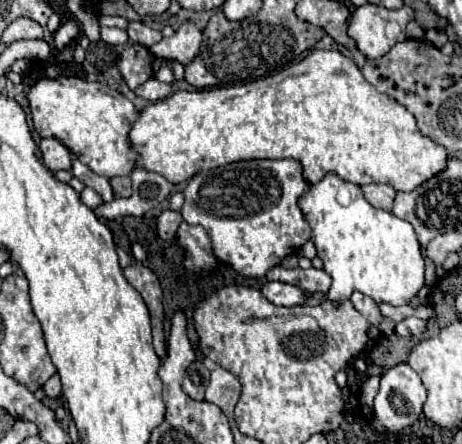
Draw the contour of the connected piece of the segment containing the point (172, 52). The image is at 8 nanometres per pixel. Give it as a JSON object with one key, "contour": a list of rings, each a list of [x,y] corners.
{"contour":[[[184,22],[170,38],[162,38],[158,44],[150,46],[150,52],[158,58],[172,58],[180,64],[194,60],[202,44],[202,32],[194,22]]]}

